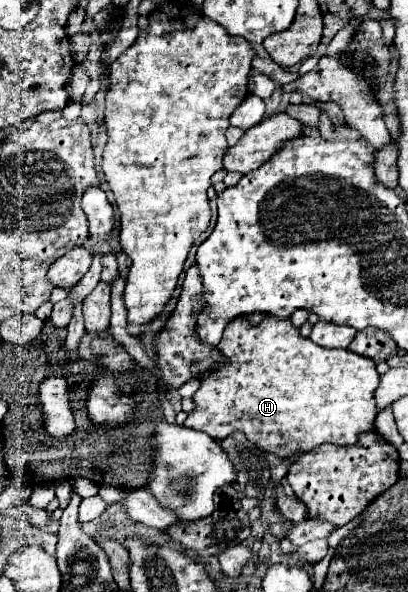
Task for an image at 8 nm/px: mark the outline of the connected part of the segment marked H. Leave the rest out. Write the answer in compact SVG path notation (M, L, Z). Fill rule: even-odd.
M269 315L257 325L249 325L241 317L231 321L225 327L219 351L223 361L203 375L201 387L193 395L195 409L187 415L185 427L203 431L213 439L225 439L233 431L243 431L261 451L273 453L281 461L295 453L307 453L321 443L355 445L359 431L373 429L377 417L373 393L379 385L373 359L355 355L349 349L319 347L311 339L303 339L291 321Z

